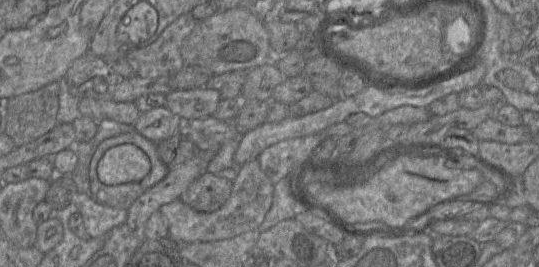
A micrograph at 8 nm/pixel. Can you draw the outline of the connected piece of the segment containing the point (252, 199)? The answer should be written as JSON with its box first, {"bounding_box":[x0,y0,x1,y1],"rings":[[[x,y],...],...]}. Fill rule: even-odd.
{"bounding_box":[159,159,274,244],"rings":[[[257,159],[237,167],[237,176],[226,203],[214,212],[198,212],[182,200],[174,200],[160,207],[159,212],[168,225],[168,237],[178,244],[209,242],[233,238],[257,229],[272,205],[274,184],[261,170]]]}

